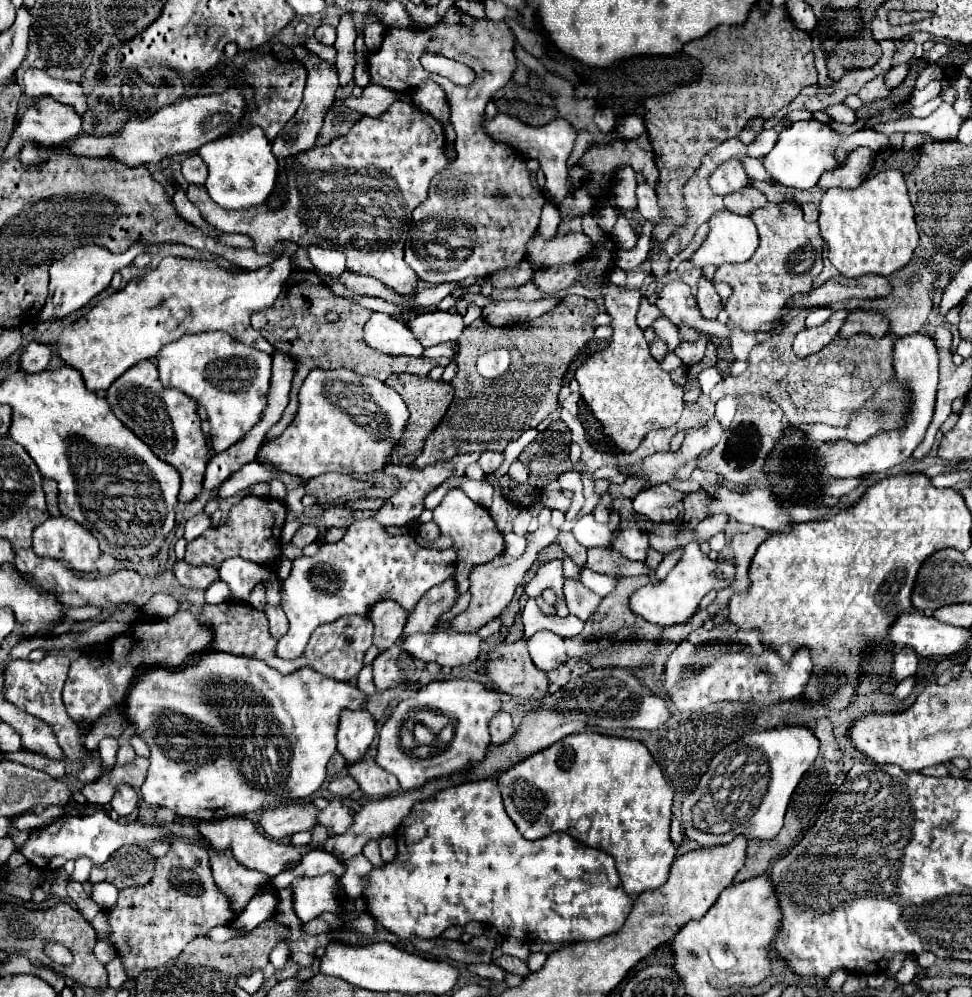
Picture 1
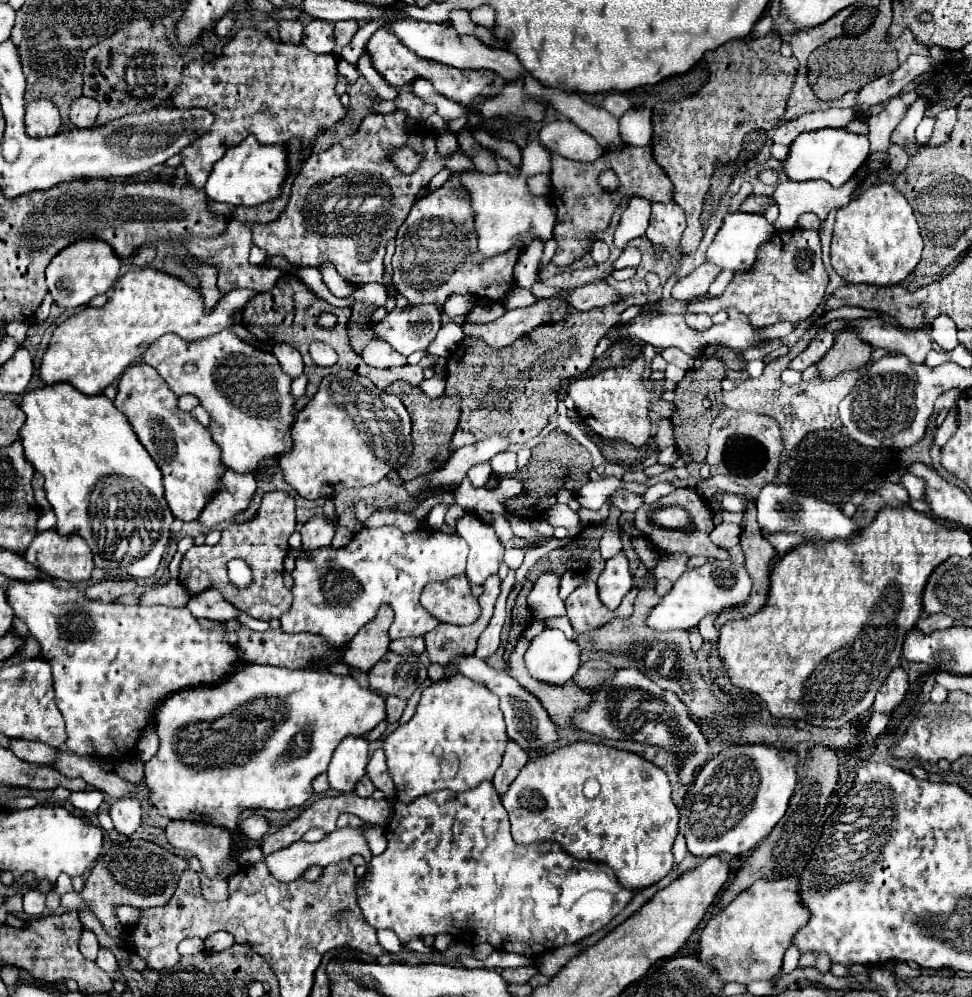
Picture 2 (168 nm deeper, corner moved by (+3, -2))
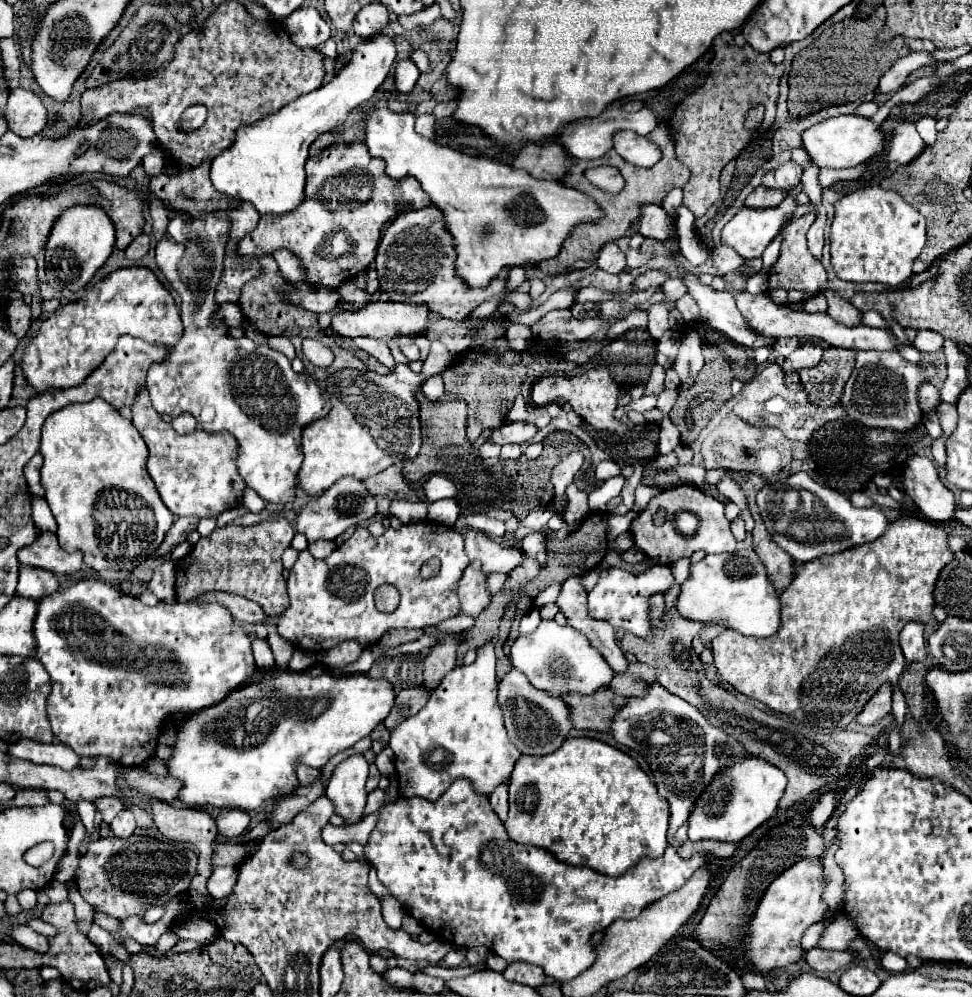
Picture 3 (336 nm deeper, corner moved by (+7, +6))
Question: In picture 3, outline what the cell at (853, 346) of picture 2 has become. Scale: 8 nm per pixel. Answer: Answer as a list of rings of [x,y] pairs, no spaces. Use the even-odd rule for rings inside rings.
[[[827,347],[821,363],[799,371],[801,383],[815,403],[825,403],[827,407],[841,399],[843,385],[855,367],[855,353],[845,347]]]

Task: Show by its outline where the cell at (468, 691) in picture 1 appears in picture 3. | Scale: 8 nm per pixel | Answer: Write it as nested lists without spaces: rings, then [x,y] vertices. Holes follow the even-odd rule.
[[[497,635],[477,649],[473,665],[449,671],[433,691],[427,705],[391,731],[389,747],[395,753],[401,797],[437,801],[459,777],[471,779],[477,793],[491,795],[495,785],[511,777],[513,765],[521,753],[507,739],[503,715],[497,703],[495,643]]]

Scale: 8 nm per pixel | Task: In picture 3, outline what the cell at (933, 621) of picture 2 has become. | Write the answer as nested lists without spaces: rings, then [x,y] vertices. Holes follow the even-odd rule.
[[[909,621],[903,627],[899,641],[901,641],[901,649],[903,649],[903,655],[905,655],[907,663],[925,659],[927,649],[925,649],[925,637],[923,635],[925,635],[925,623]]]

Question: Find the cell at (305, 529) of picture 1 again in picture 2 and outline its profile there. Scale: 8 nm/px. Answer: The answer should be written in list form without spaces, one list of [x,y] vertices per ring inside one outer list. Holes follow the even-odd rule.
[[[337,515],[311,517],[299,531],[303,537],[303,549],[309,551],[309,549],[319,549],[319,547],[329,547],[335,535],[335,529],[337,529]]]

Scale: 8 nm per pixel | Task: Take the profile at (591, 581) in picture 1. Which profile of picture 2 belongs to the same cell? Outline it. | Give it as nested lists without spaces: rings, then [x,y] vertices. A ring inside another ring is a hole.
[[[623,551],[607,561],[603,573],[599,575],[597,587],[599,587],[601,603],[611,611],[617,609],[621,599],[631,591],[631,573]]]

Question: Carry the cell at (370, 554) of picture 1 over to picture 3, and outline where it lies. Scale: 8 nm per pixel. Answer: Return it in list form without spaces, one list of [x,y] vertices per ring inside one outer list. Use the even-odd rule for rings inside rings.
[[[419,521],[419,523],[403,525],[401,529],[387,527],[383,531],[383,535],[379,535],[379,537],[373,537],[365,527],[361,527],[325,559],[315,559],[309,553],[309,549],[299,553],[299,559],[291,567],[291,575],[287,579],[287,591],[289,591],[291,605],[277,619],[277,631],[283,639],[291,641],[299,649],[327,651],[347,639],[357,639],[363,647],[369,647],[369,645],[377,643],[377,639],[381,639],[381,635],[385,635],[391,629],[403,629],[403,627],[423,629],[425,625],[441,623],[459,613],[459,599],[457,599],[453,587],[457,585],[457,579],[461,577],[461,571],[467,565],[469,565],[469,557],[463,551],[463,535],[451,527],[437,525],[431,521]],[[431,557],[441,559],[441,571],[433,579],[421,579],[419,569]],[[383,583],[397,587],[397,591],[401,593],[399,607],[389,615],[377,611],[377,607],[373,603],[373,591]]]

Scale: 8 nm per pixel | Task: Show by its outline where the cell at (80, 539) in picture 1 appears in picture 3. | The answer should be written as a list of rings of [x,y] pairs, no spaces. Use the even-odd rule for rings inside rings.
[[[41,531],[31,545],[19,549],[17,557],[23,565],[41,567],[53,573],[75,573],[83,567],[81,551],[63,551],[57,543],[57,535],[51,531]]]

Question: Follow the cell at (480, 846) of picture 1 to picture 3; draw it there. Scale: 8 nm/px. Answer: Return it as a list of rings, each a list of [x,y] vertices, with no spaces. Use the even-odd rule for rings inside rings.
[[[457,779],[443,795],[441,799],[429,803],[427,799],[397,799],[395,803],[391,805],[385,805],[379,813],[379,821],[377,821],[377,827],[373,829],[373,835],[369,837],[369,845],[365,847],[365,857],[369,863],[375,865],[377,869],[377,875],[379,875],[379,881],[387,887],[387,891],[401,903],[401,907],[413,917],[417,919],[423,927],[431,929],[431,933],[435,933],[439,939],[445,939],[453,945],[459,945],[459,947],[479,947],[479,945],[487,945],[493,953],[497,953],[499,957],[503,957],[507,963],[513,963],[513,961],[527,961],[527,963],[533,963],[533,965],[539,965],[545,975],[551,975],[555,977],[555,981],[569,981],[573,979],[575,975],[583,973],[585,969],[589,969],[595,961],[595,949],[593,945],[589,943],[589,937],[597,931],[605,931],[615,919],[633,919],[639,915],[641,909],[645,909],[649,903],[665,897],[667,893],[679,889],[691,875],[695,869],[699,869],[701,865],[705,865],[705,855],[699,853],[699,855],[693,855],[691,859],[681,859],[677,855],[677,851],[673,847],[667,847],[665,855],[661,859],[645,859],[645,863],[639,863],[633,871],[627,871],[625,875],[621,877],[607,877],[607,875],[601,875],[589,867],[577,867],[577,865],[569,865],[569,863],[563,863],[559,861],[557,857],[553,857],[547,849],[541,849],[541,847],[535,847],[535,845],[519,845],[515,841],[509,839],[501,819],[497,817],[497,813],[493,811],[491,803],[489,803],[489,797],[487,795],[481,795],[475,791],[473,783],[469,779]]]

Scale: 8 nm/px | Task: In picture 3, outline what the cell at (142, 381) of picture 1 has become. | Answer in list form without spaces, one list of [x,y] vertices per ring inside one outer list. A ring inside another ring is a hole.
[[[147,385],[139,387],[131,409],[133,425],[149,447],[147,471],[165,507],[173,515],[217,517],[219,513],[239,505],[237,499],[241,495],[241,489],[245,487],[245,481],[241,479],[241,475],[237,475],[237,443],[233,443],[233,435],[213,435],[203,429],[197,429],[191,435],[179,435],[171,427],[171,423],[165,423],[163,417],[155,411]]]

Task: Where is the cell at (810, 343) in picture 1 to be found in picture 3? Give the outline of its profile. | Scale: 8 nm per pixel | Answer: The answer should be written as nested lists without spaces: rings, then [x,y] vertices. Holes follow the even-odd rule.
[[[803,343],[799,345],[783,363],[785,371],[799,371],[803,367],[813,367],[821,361],[823,347],[819,343]]]

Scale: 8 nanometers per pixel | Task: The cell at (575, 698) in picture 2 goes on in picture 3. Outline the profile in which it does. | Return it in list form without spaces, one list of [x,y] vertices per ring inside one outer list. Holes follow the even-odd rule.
[[[607,687],[597,689],[593,695],[567,693],[561,695],[569,707],[569,721],[575,729],[609,731],[609,719],[617,713],[617,707],[625,703],[625,697],[615,695]]]

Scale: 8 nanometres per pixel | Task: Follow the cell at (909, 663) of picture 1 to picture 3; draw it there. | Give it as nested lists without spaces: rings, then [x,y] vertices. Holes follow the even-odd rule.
[[[885,683],[879,687],[879,691],[869,699],[865,709],[857,715],[857,723],[861,725],[875,725],[891,711],[891,697],[893,697],[893,685]]]

